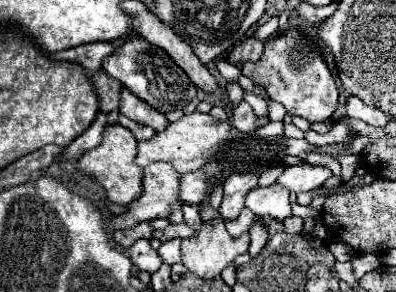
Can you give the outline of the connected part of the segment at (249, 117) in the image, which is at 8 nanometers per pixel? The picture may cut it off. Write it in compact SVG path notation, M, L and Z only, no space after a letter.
M241 101L239 105L231 107L231 125L243 133L253 133L257 129L257 115L253 113L251 105Z

